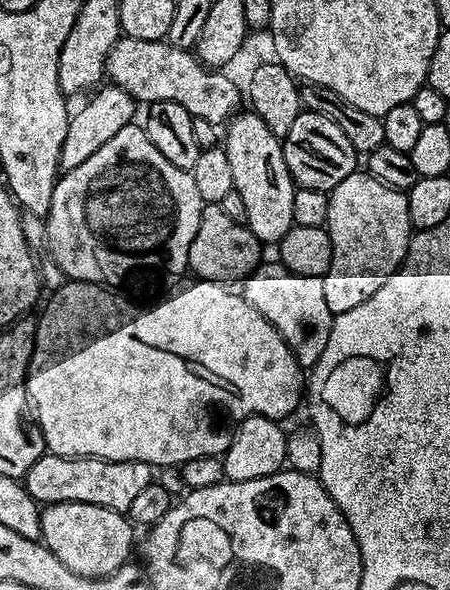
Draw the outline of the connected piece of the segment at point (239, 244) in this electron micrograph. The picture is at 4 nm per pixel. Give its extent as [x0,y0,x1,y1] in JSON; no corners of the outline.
[188,204,264,284]

